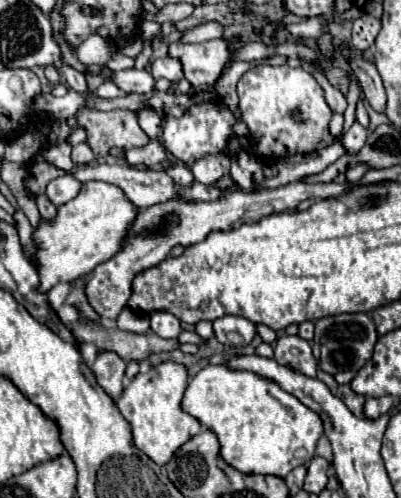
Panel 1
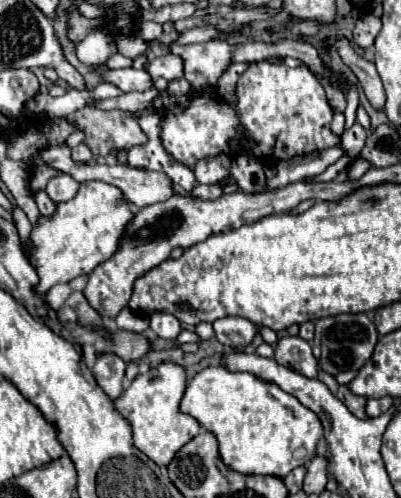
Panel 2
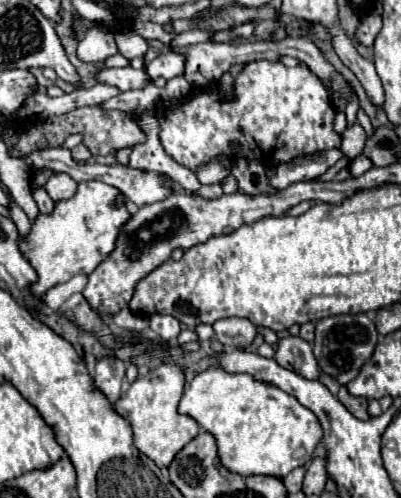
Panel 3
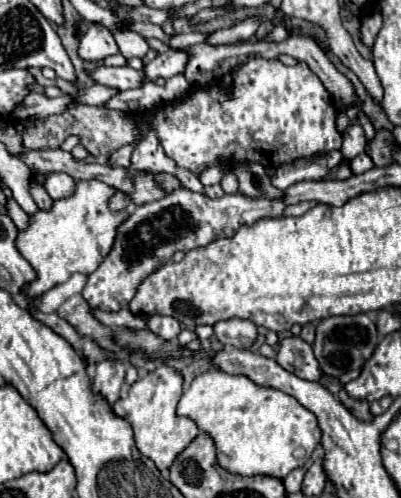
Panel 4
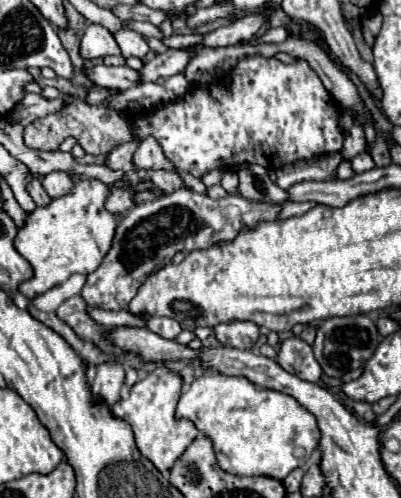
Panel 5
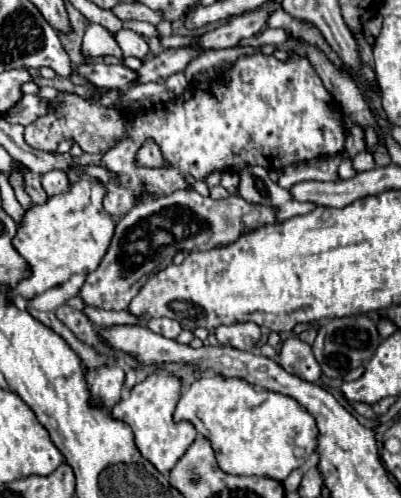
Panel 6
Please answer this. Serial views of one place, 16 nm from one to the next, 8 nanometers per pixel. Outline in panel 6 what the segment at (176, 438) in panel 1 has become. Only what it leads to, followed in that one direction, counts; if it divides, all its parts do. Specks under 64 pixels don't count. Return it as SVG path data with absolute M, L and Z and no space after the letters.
M156 368L150 376L146 376L142 382L138 382L130 390L128 400L120 400L112 408L114 418L120 418L126 424L130 424L130 428L136 436L136 446L138 446L140 454L146 460L150 460L162 474L170 472L170 468L176 464L176 460L180 460L180 456L186 452L186 448L198 436L192 422L188 422L188 420L174 422L174 408L180 398L180 388L182 388L182 382L178 376L164 372L162 368Z

